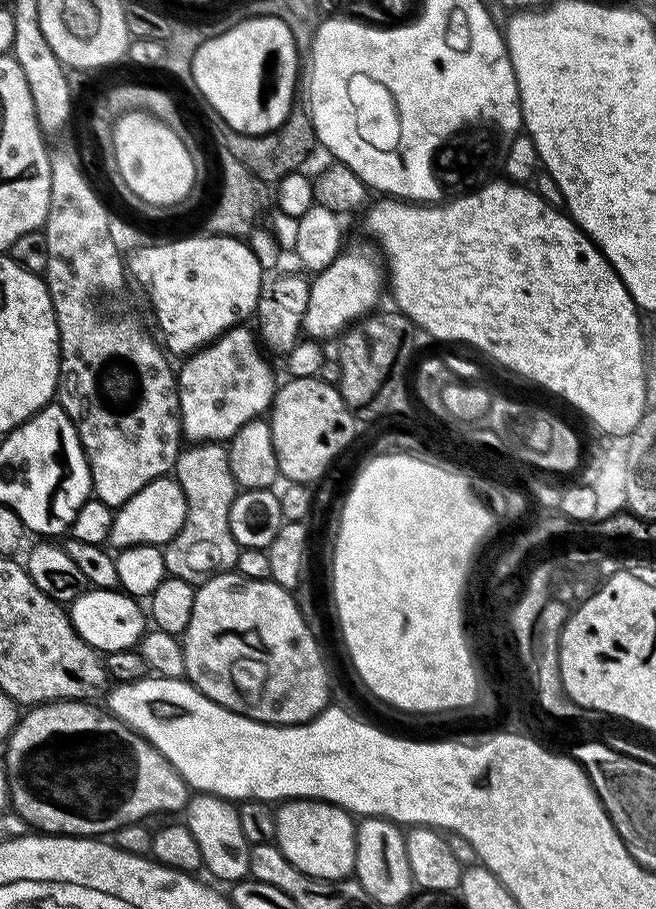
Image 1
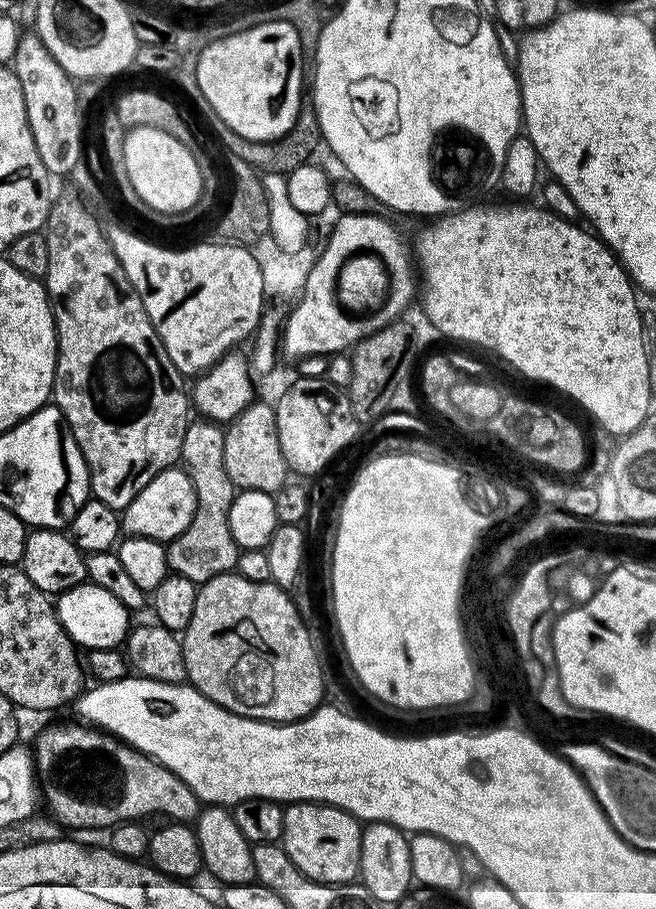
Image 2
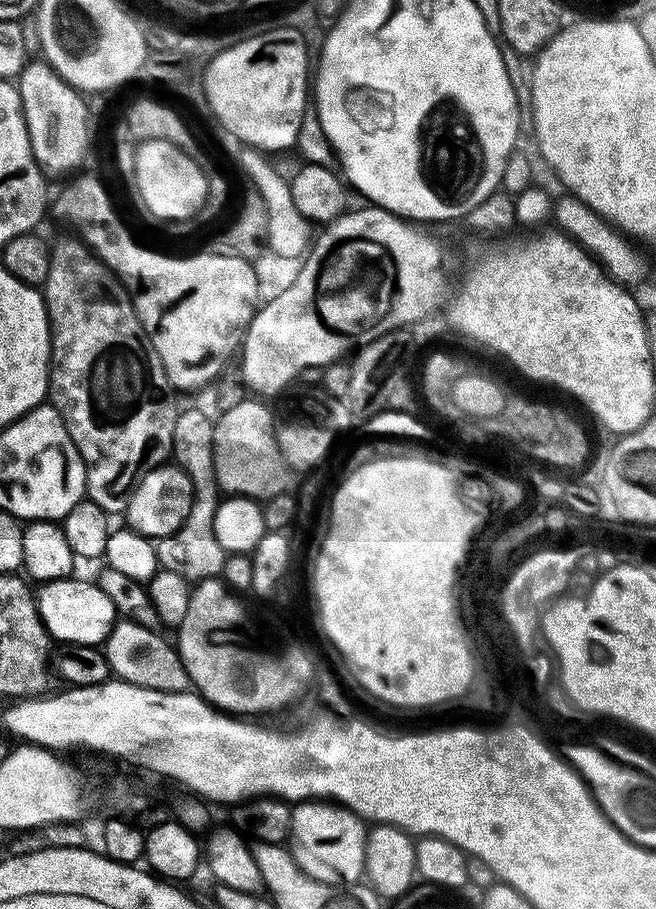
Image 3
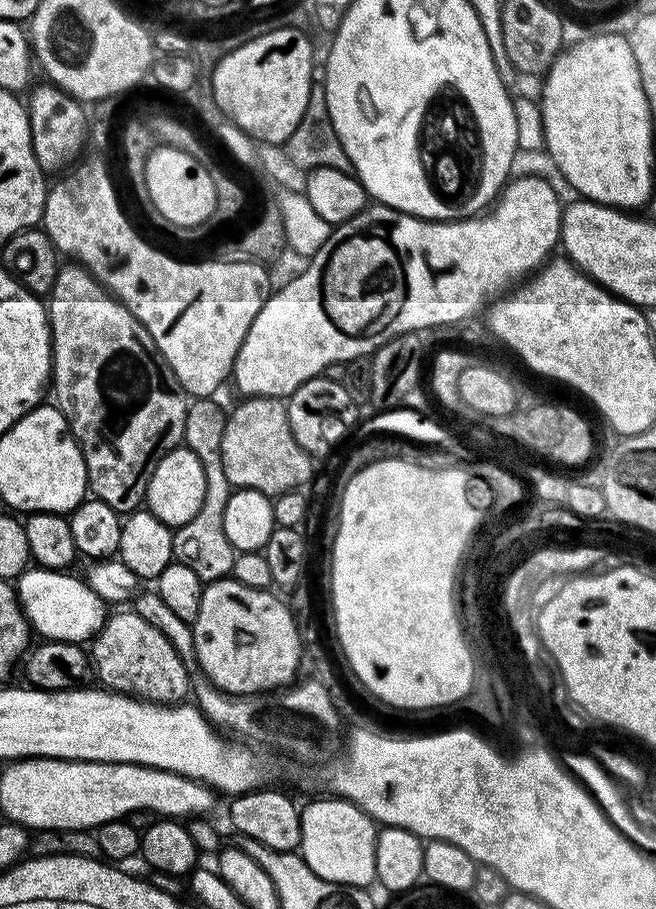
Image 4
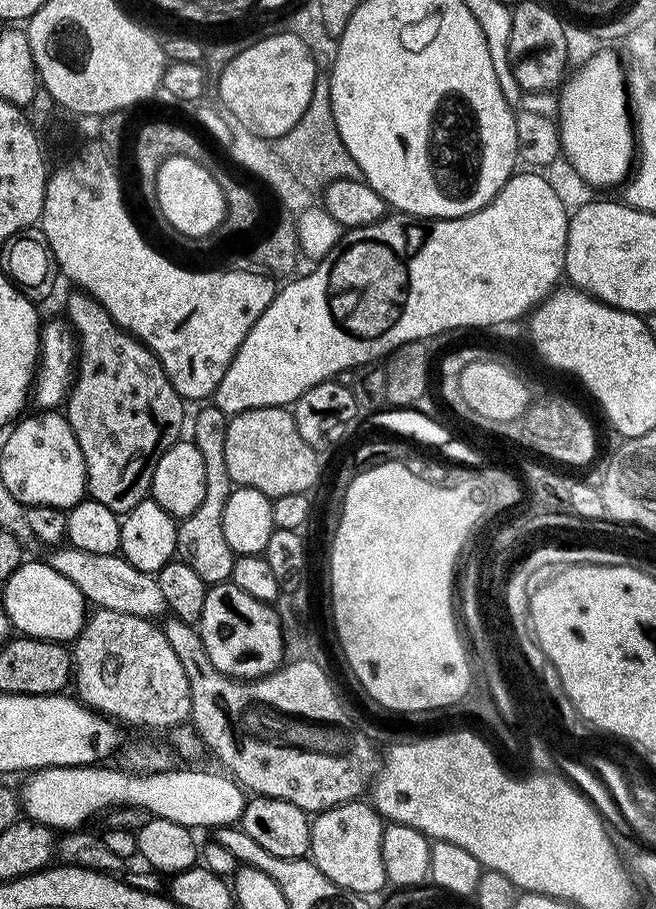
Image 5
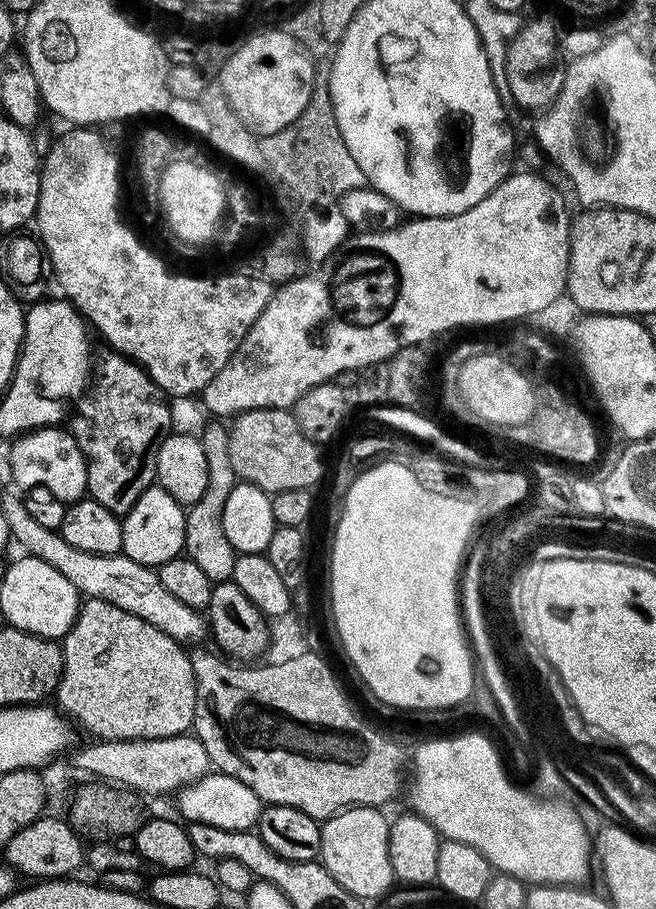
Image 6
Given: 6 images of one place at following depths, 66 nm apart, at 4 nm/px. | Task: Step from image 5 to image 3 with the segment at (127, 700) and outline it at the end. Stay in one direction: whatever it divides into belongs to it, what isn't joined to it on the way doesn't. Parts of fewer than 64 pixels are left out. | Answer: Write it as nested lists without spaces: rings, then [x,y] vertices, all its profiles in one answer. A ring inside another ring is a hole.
[[[121,619],[108,635],[102,651],[108,659],[109,673],[115,679],[124,680],[134,686],[163,692],[187,692],[190,681],[186,666],[182,662],[177,645],[172,644],[155,628],[135,624],[132,620]]]

